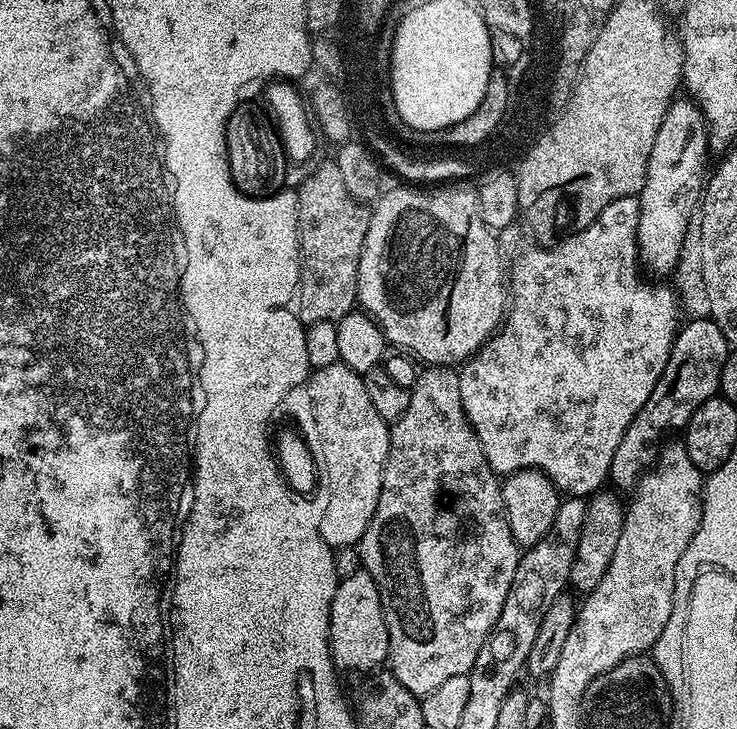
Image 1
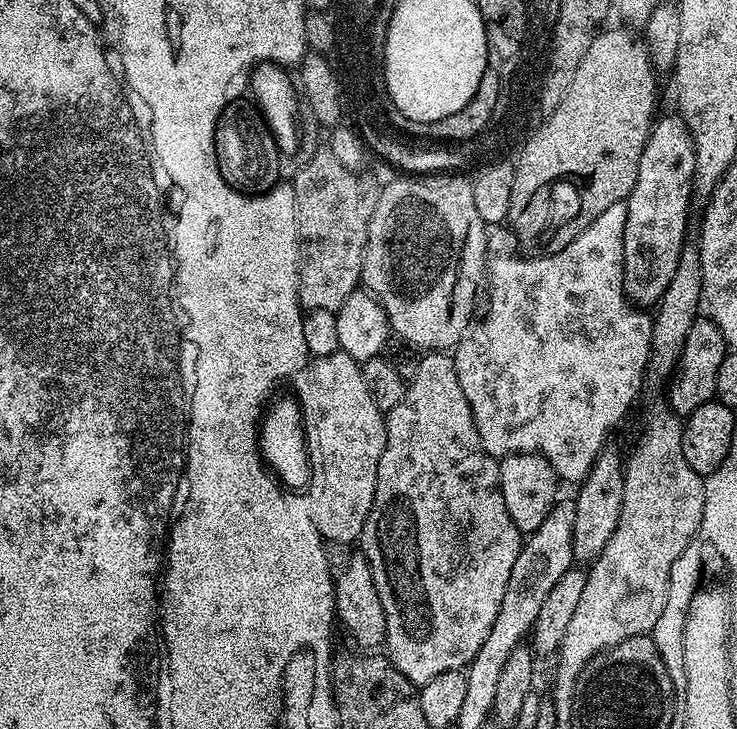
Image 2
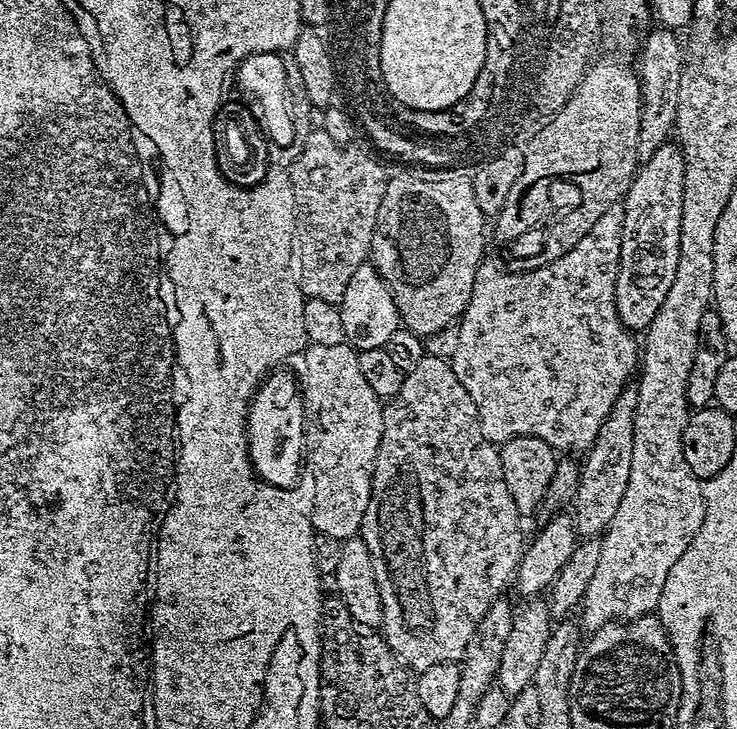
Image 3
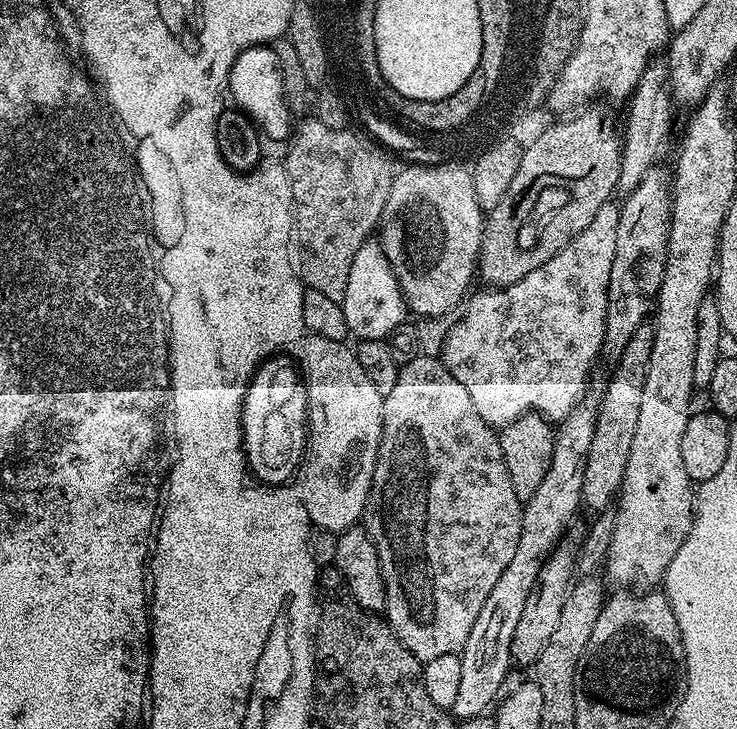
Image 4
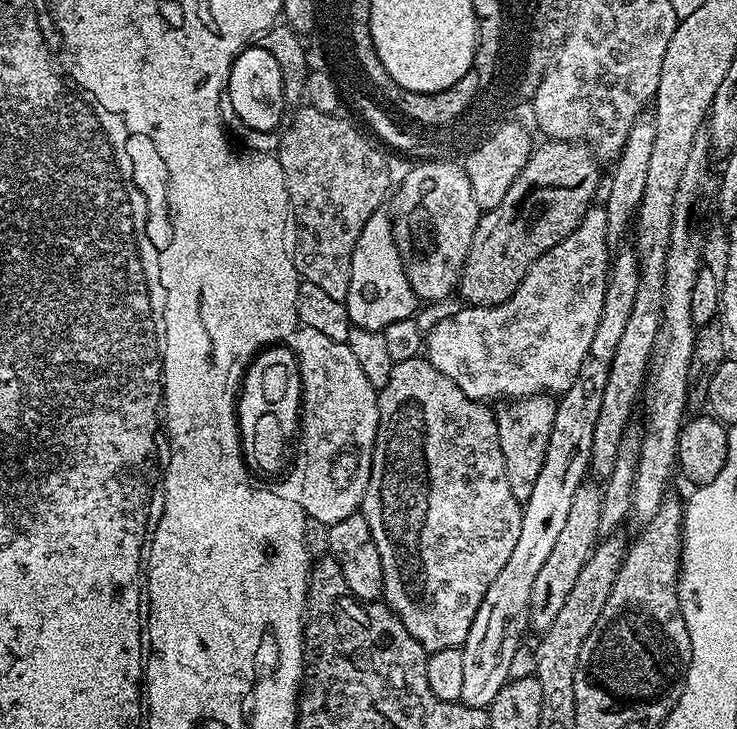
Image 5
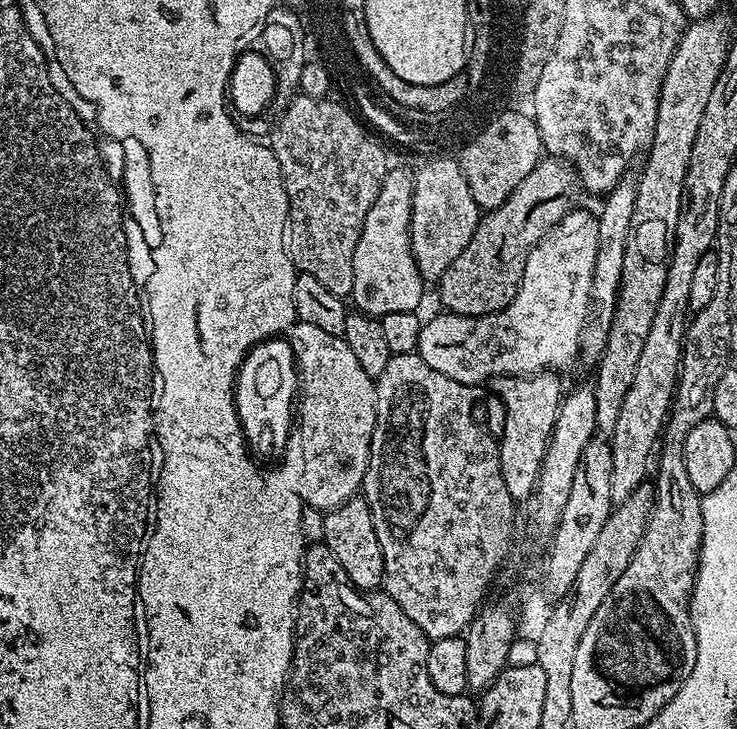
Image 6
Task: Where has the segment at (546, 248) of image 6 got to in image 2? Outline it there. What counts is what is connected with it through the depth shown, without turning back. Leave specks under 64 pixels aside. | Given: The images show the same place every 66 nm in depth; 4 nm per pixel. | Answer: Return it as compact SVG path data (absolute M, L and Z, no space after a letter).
M627 203L615 204L610 206L610 210L606 210L603 214L598 214L598 218L594 218L594 222L588 227L582 234L578 234L578 238L574 238L574 242L570 242L570 246L566 246L561 252L550 252L547 254L539 254L533 260L519 260L516 256L496 256L487 261L486 264L486 292L488 288L488 309L484 312L484 317L480 321L477 319L475 323L469 327L465 332L463 338L454 349L454 359L456 362L456 373L458 374L458 382L462 382L462 394L466 394L466 402L470 402L472 407L472 417L476 423L476 429L478 434L482 438L482 446L491 456L497 458L503 458L506 456L515 456L517 454L539 454L550 462L550 466L555 470L557 477L561 481L564 480L576 480L575 482L583 481L584 477L588 475L588 472L592 468L592 463L597 460L606 447L606 441L608 435L612 432L612 427L623 418L628 412L628 407L636 400L636 395L640 392L640 387L644 384L644 371L647 373L650 368L650 357L652 354L652 321L653 317L648 316L647 311L634 310L633 305L630 303L627 296L624 295L624 231L626 230L626 214L628 213Z

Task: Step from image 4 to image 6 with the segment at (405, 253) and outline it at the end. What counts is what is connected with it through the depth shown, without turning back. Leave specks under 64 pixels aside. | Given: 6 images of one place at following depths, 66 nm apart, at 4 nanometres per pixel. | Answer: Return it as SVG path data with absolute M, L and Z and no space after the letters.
M432 158L412 178L412 213L410 214L410 246L414 262L425 281L436 282L466 250L474 230L480 224L482 209L474 202L470 186L458 162L451 158Z

